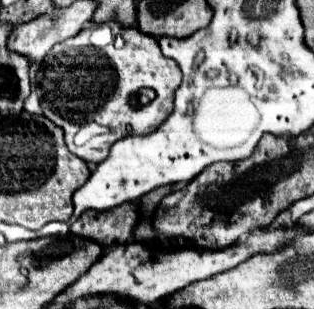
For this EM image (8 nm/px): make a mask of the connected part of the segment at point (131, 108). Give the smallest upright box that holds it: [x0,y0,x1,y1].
[35,21,181,163]

